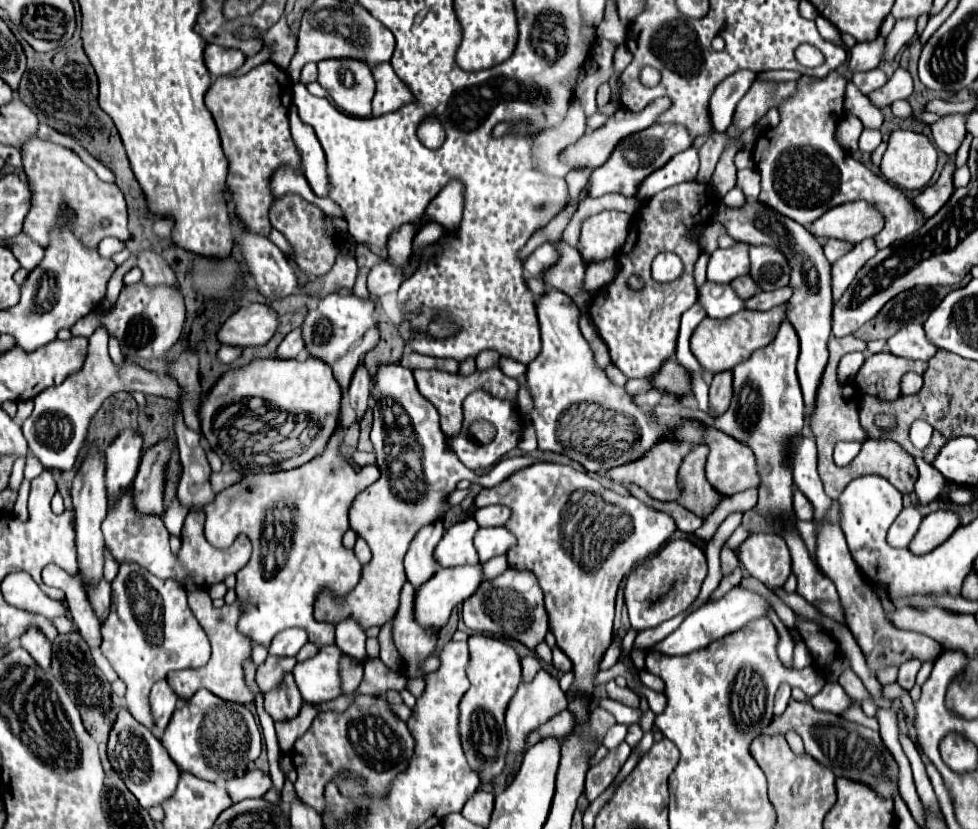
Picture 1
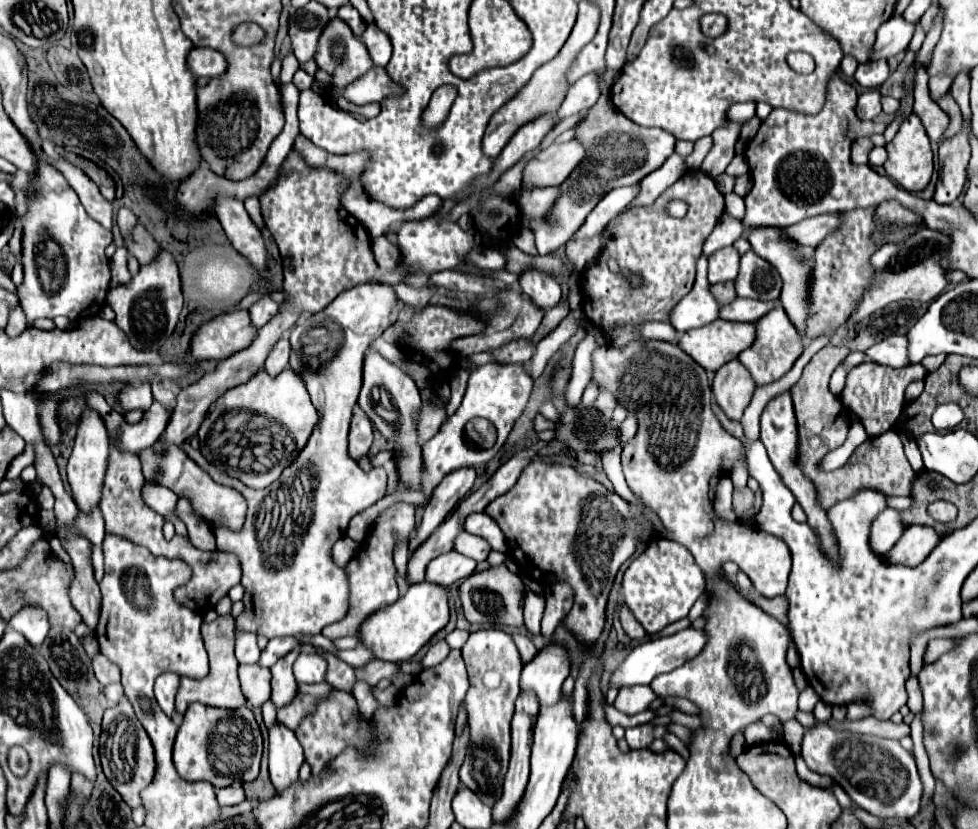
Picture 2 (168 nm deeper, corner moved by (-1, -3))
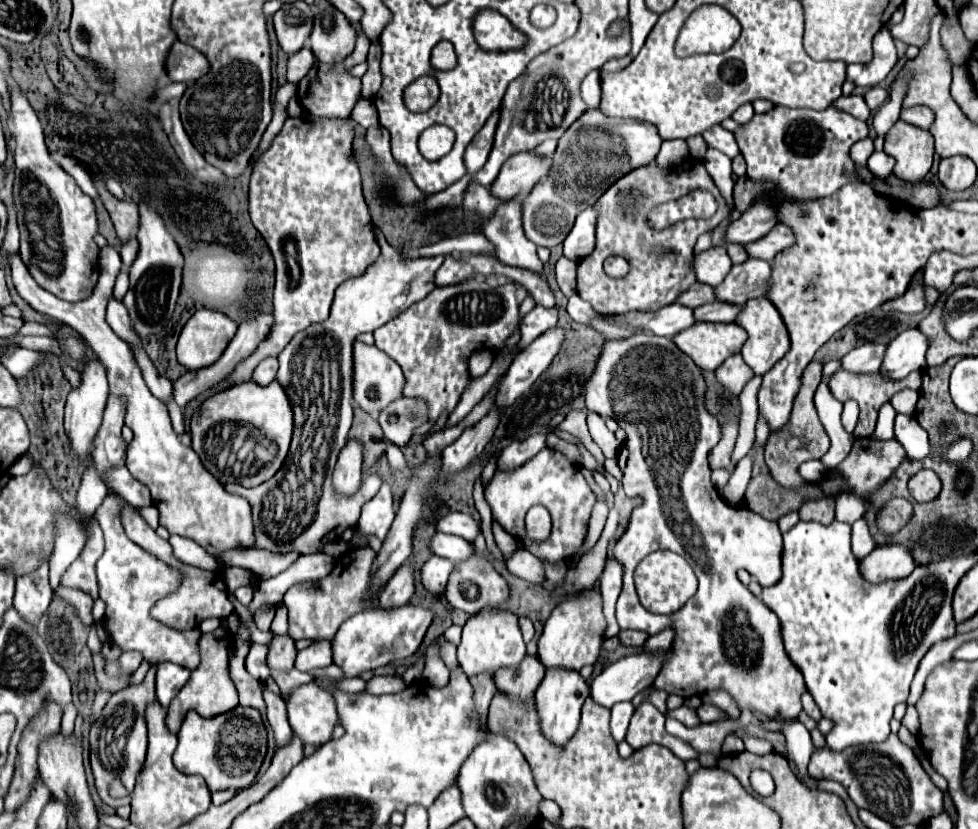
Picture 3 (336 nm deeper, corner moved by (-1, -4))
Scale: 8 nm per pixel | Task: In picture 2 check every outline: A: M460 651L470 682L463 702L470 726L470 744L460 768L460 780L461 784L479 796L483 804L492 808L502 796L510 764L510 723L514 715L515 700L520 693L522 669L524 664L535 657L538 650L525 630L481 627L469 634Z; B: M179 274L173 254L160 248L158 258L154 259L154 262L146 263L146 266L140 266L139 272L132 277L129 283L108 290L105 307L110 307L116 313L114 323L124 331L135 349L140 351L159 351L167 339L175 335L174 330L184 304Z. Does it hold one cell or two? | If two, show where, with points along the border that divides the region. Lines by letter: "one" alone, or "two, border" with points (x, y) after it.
A: two, border (511, 631), (512, 641), (523, 664)
B: one

